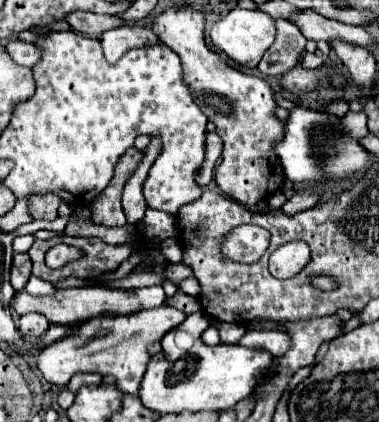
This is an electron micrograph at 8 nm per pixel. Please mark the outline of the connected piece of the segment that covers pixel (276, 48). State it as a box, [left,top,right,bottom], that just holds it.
[258,20,304,76]

